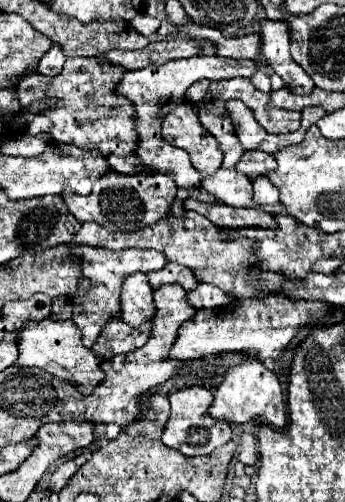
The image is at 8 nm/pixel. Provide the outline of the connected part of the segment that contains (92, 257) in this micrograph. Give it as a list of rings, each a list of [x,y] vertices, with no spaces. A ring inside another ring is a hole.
[[[75,246],[79,258],[83,260],[83,276],[87,276],[89,280],[95,280],[95,292],[91,292],[91,296],[75,296],[71,298],[75,314],[73,314],[73,322],[83,330],[83,344],[87,348],[91,348],[97,338],[101,336],[105,324],[111,318],[121,318],[121,286],[123,280],[135,272],[155,272],[161,270],[167,264],[167,258],[161,252],[155,250],[137,250],[137,248],[127,248],[121,252],[109,250],[109,248],[91,248],[91,246]]]

